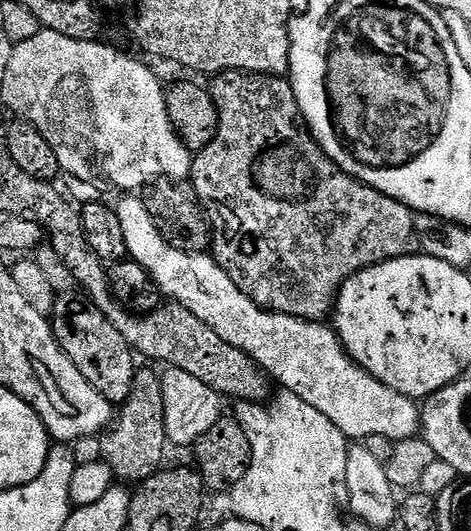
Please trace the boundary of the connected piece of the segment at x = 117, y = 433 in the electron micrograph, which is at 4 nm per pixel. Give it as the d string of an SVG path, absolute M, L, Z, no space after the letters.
M140 368L132 384L131 395L119 407L111 428L100 438L101 453L105 464L113 469L114 478L121 483L140 483L154 477L162 468L165 457L165 416L160 374Z

